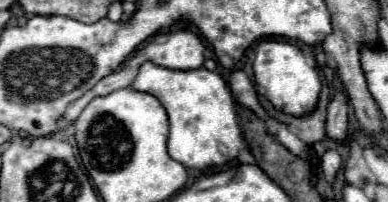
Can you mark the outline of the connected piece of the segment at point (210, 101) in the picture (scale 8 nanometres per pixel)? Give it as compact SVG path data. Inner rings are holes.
M144 63L132 83L132 89L146 91L164 105L170 117L168 155L184 167L198 171L224 167L234 161L246 145L234 113L234 97L226 81L206 67L196 71L168 71L154 63Z

